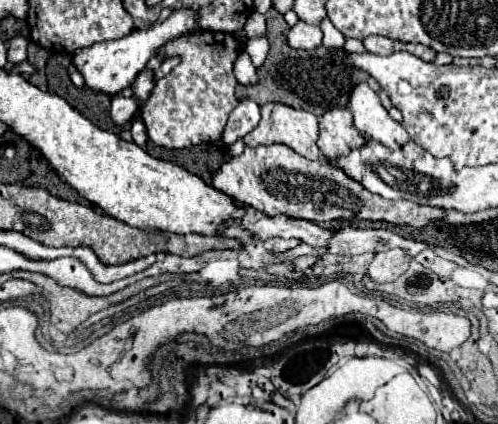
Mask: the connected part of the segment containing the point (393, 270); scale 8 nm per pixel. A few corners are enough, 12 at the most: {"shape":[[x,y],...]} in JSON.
{"shape":[[403,249],[375,255],[367,275],[375,283],[391,283],[409,267]]}

